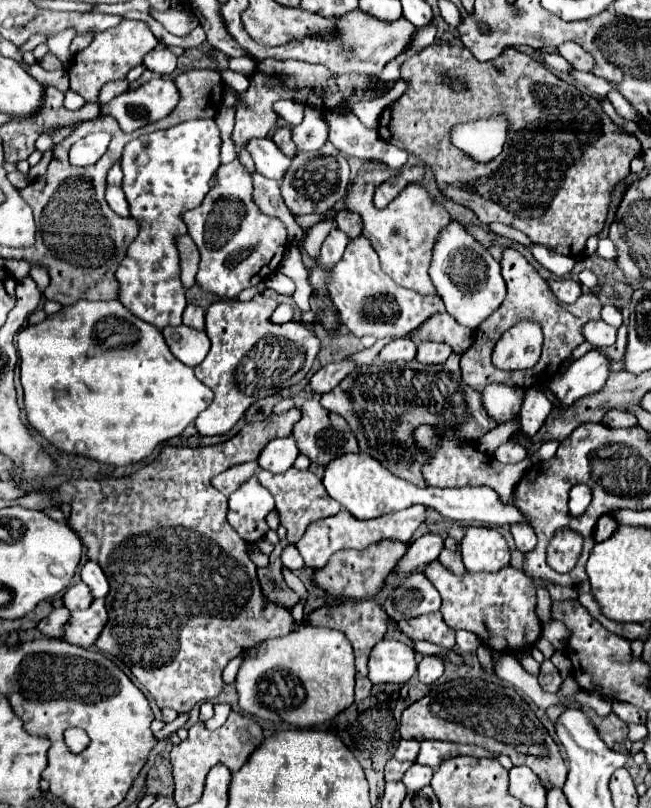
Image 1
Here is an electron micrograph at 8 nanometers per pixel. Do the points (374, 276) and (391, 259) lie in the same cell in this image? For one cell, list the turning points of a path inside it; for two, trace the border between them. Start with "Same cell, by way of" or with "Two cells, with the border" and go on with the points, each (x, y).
Two cells, with the border (361, 236), (370, 240), (372, 247), (378, 254), (382, 271), (389, 275), (394, 283), (422, 295), (435, 293)

